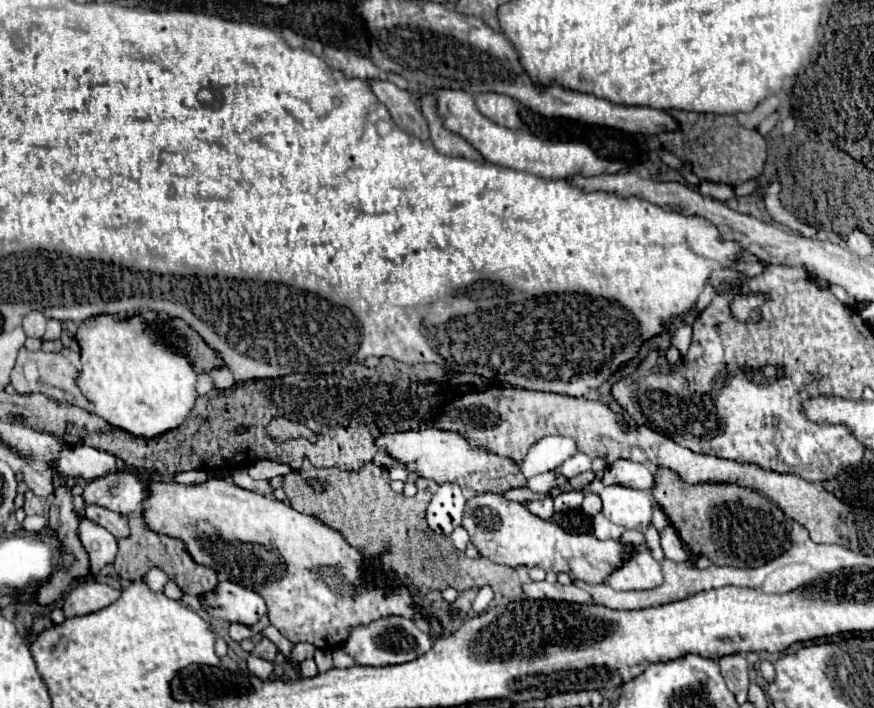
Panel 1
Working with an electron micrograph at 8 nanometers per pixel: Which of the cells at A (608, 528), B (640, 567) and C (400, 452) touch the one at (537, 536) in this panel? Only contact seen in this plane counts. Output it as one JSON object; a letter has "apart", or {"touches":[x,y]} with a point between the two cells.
{"A":{"touches":[603,539]},"B":{"touches":[621,561]},"C":{"touches":[486,491]}}

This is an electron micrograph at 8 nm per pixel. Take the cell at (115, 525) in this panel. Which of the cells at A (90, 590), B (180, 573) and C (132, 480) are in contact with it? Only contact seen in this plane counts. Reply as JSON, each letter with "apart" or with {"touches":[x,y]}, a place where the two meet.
{"A":"apart","B":{"touches":[129,530]},"C":{"touches":[108,509]}}

